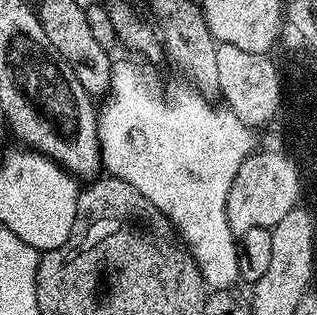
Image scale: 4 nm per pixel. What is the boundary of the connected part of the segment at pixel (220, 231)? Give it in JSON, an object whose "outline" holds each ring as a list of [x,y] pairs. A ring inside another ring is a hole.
{"outline":[[[137,58],[129,59],[133,60],[118,59],[114,63],[107,99],[104,101],[106,104],[102,108],[100,105],[97,112],[97,137],[101,143],[101,162],[104,171],[110,176],[117,176],[120,180],[131,182],[131,186],[135,186],[135,190],[139,190],[139,194],[143,194],[143,198],[147,198],[147,202],[151,202],[151,206],[158,208],[173,223],[174,228],[177,230],[177,235],[181,237],[185,247],[188,248],[189,253],[193,256],[193,261],[197,263],[199,274],[205,279],[205,283],[210,289],[233,288],[241,280],[241,275],[239,274],[239,254],[237,253],[238,241],[235,239],[235,234],[227,222],[227,214],[225,213],[227,210],[227,194],[231,190],[231,182],[235,178],[239,166],[246,158],[253,155],[258,147],[257,140],[253,137],[256,136],[254,129],[247,127],[239,118],[235,118],[232,110],[214,102],[210,97],[204,96],[193,86],[186,86],[187,88],[181,88],[178,92],[173,92],[168,96],[165,93],[164,82],[161,81],[156,70],[149,65],[152,63],[142,62]]]}

